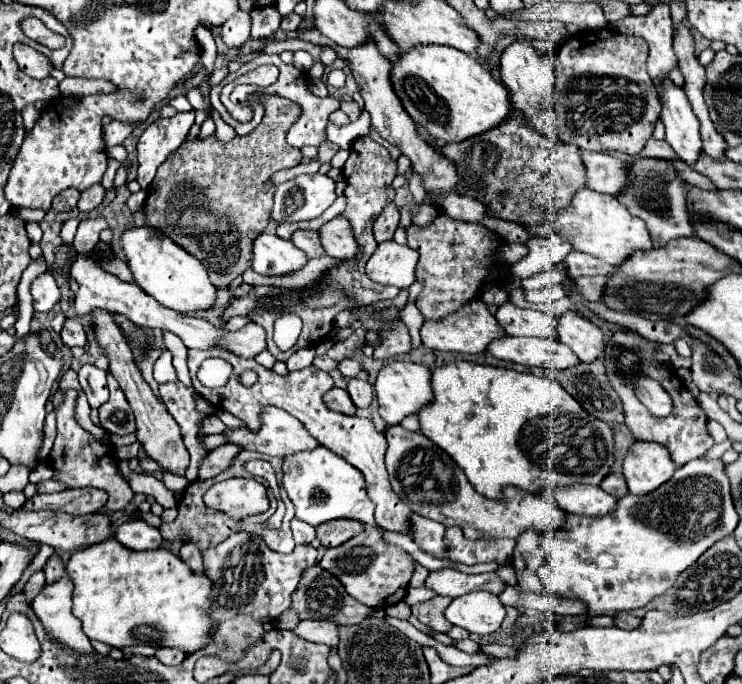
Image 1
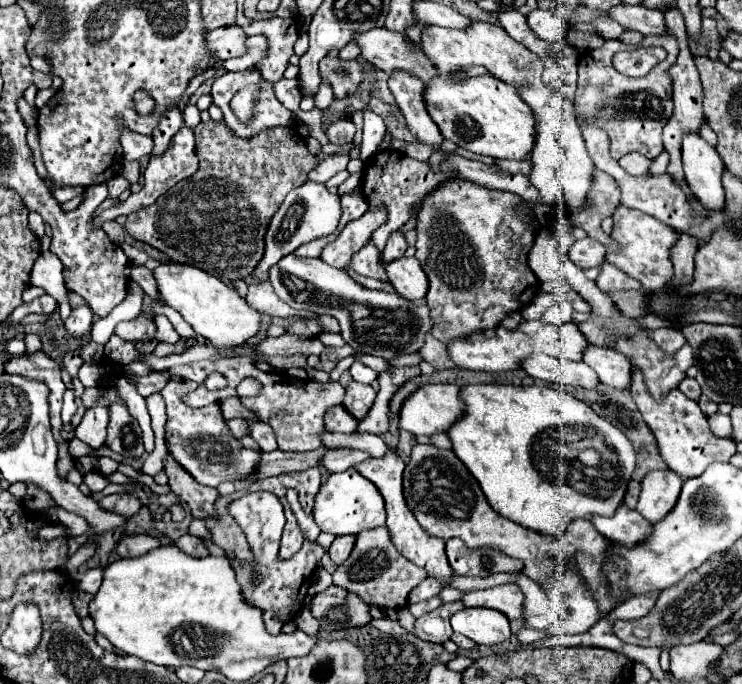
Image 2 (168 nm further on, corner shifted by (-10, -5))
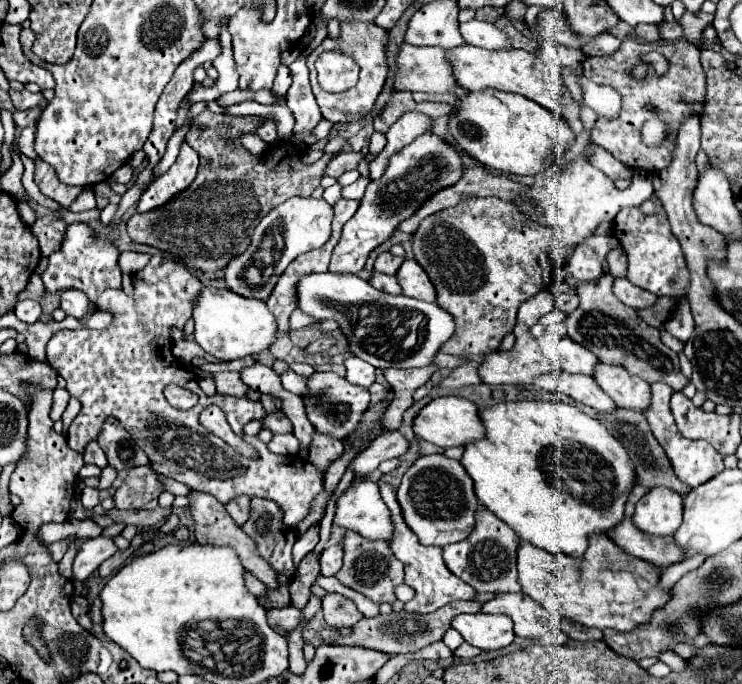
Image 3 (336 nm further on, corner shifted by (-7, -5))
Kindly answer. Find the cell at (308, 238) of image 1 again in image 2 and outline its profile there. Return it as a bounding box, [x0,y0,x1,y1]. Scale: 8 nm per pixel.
[321,208,387,268]

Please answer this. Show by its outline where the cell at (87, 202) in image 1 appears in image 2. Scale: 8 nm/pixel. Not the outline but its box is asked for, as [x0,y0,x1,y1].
[105,176,129,200]

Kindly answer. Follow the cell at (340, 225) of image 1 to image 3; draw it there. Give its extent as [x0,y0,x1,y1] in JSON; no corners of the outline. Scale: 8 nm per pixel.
[370,272,402,294]

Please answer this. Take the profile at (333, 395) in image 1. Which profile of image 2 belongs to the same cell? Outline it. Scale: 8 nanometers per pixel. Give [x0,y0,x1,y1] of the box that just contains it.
[325,404,359,434]

